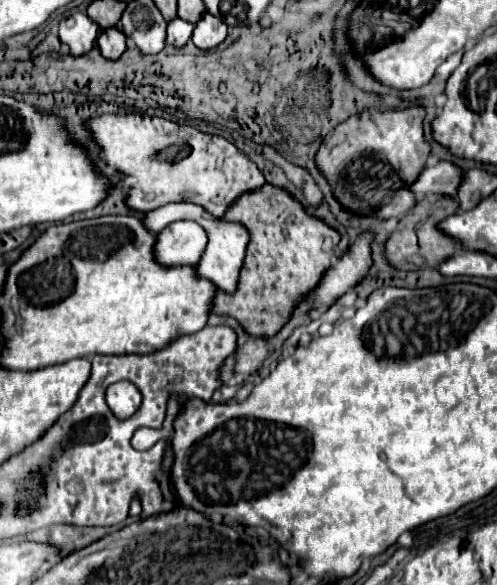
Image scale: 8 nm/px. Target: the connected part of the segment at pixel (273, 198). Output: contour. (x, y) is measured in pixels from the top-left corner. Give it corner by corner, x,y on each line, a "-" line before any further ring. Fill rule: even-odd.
264,184
238,196
228,206
222,220
242,224
250,234
250,242
246,246
236,292
226,294
218,288
210,312
236,318
250,336
272,338
332,266
340,234
322,220
306,214
300,202
272,184

